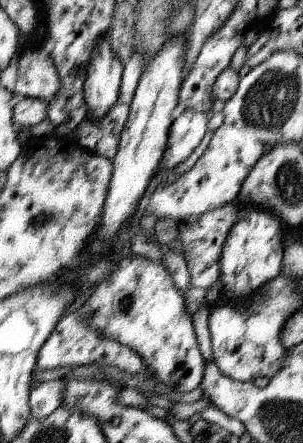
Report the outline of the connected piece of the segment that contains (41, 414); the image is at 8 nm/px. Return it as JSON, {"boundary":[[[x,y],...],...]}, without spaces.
{"boundary":[[[54,379],[33,385],[29,396],[29,405],[34,419],[43,419],[61,406],[63,380]]]}

